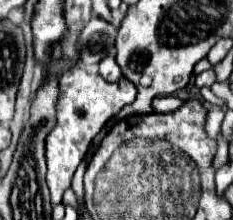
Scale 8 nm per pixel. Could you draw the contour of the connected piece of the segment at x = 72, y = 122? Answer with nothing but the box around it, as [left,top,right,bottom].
[45,67,137,203]

